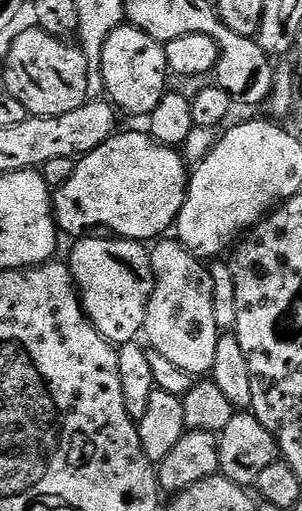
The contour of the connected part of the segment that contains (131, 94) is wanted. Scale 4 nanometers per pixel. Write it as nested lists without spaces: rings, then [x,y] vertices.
[[[122,23],[107,36],[107,41],[103,45],[102,71],[108,100],[122,114],[134,113],[135,116],[144,118],[146,115],[153,113],[155,107],[159,107],[159,99],[163,99],[163,95],[167,92],[166,81],[170,72],[164,44],[156,41],[151,35],[144,33],[139,27],[130,23]]]

